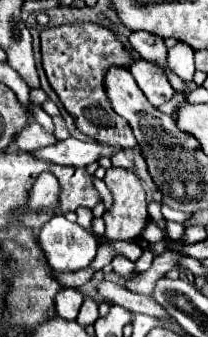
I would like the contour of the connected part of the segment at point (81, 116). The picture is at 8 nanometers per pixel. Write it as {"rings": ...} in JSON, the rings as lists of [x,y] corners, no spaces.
{"rings":[[[75,23],[41,31],[41,51],[47,79],[53,91],[59,95],[67,113],[75,119],[79,131],[115,149],[137,147],[133,129],[129,129],[129,123],[123,117],[117,117],[117,113],[113,113],[103,89],[105,71],[111,65],[127,67],[131,61],[131,55],[125,51],[121,41],[117,41],[117,37],[109,29],[95,23]]]}

